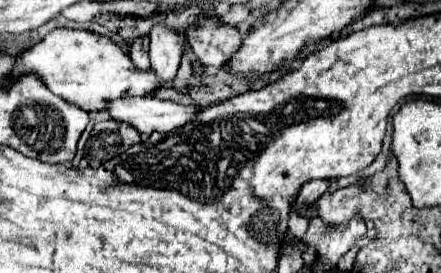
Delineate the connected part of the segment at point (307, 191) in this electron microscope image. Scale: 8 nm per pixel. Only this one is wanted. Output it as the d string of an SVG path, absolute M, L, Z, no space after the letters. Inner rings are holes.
M310 180L310 182L306 182L306 186L302 186L302 190L298 192L298 198L296 198L298 210L312 206L328 188L330 188L330 180Z

